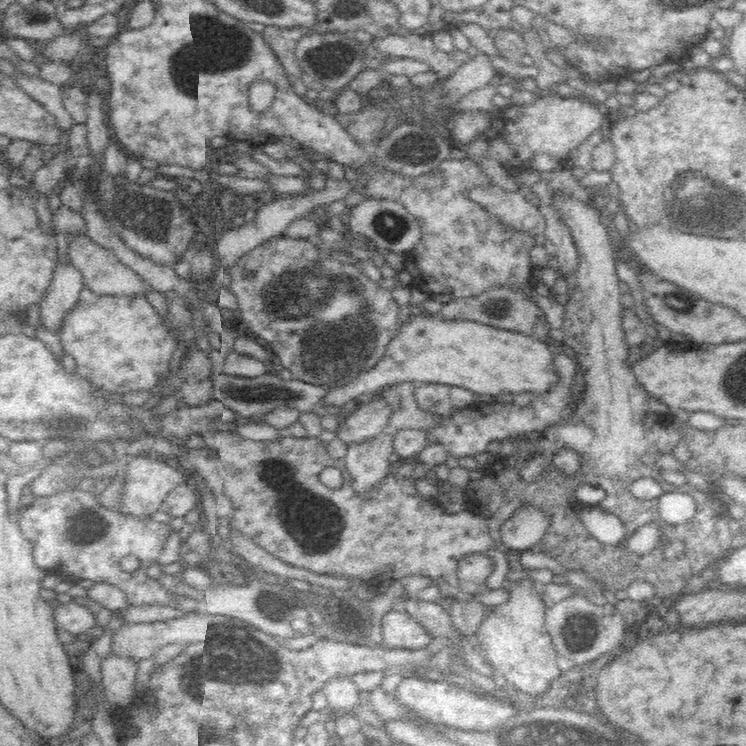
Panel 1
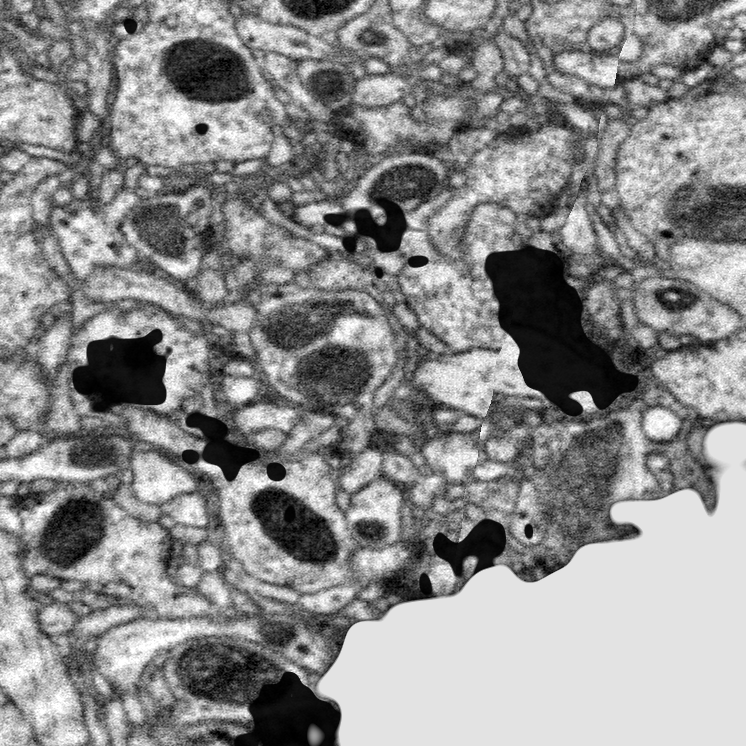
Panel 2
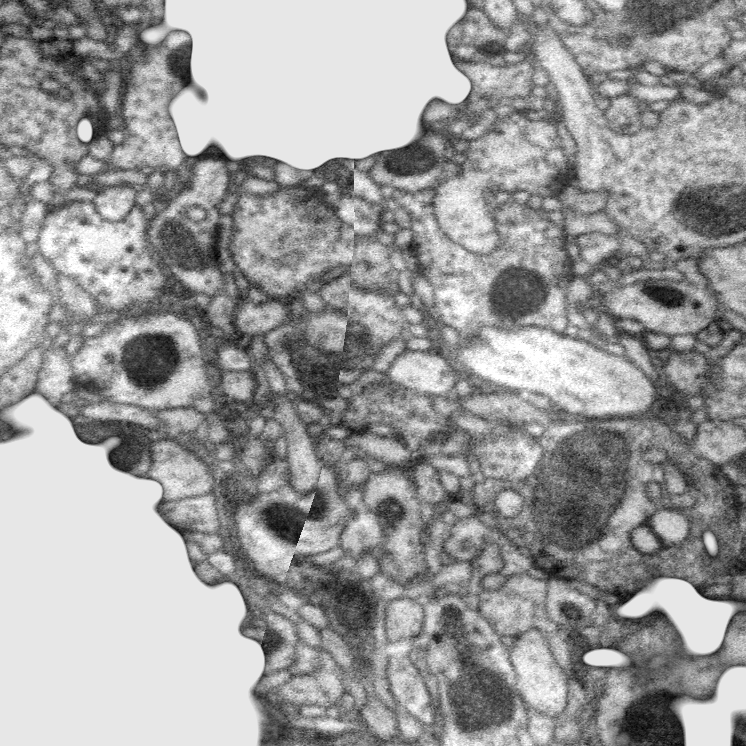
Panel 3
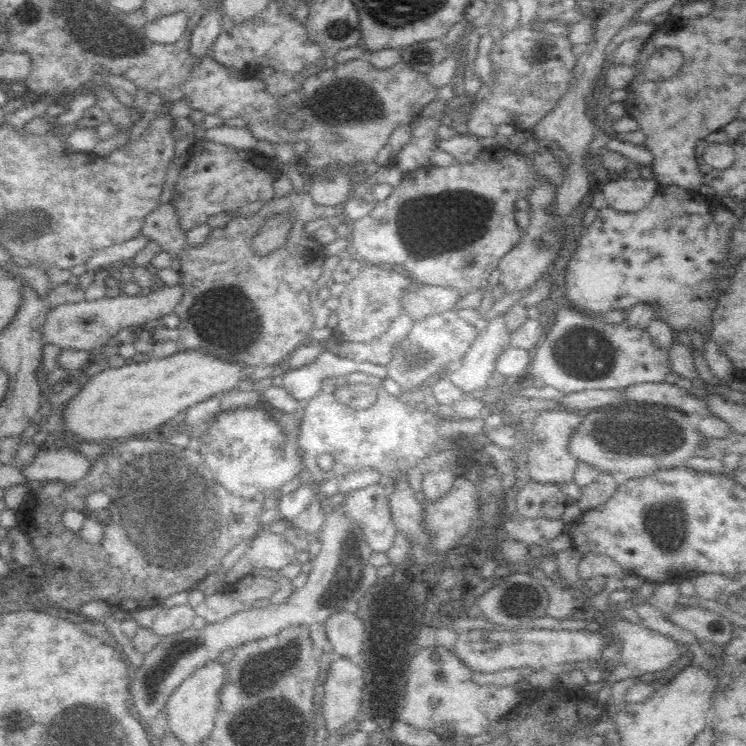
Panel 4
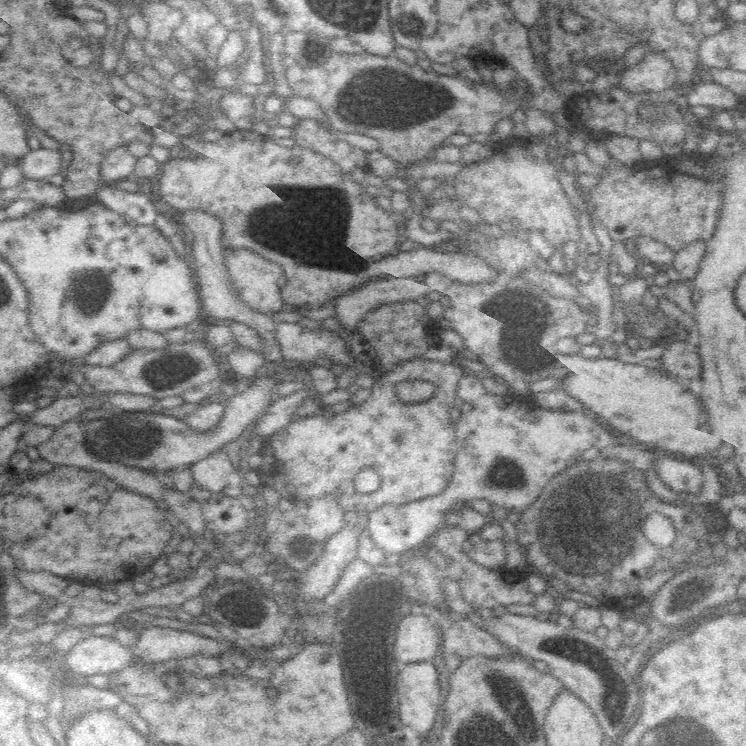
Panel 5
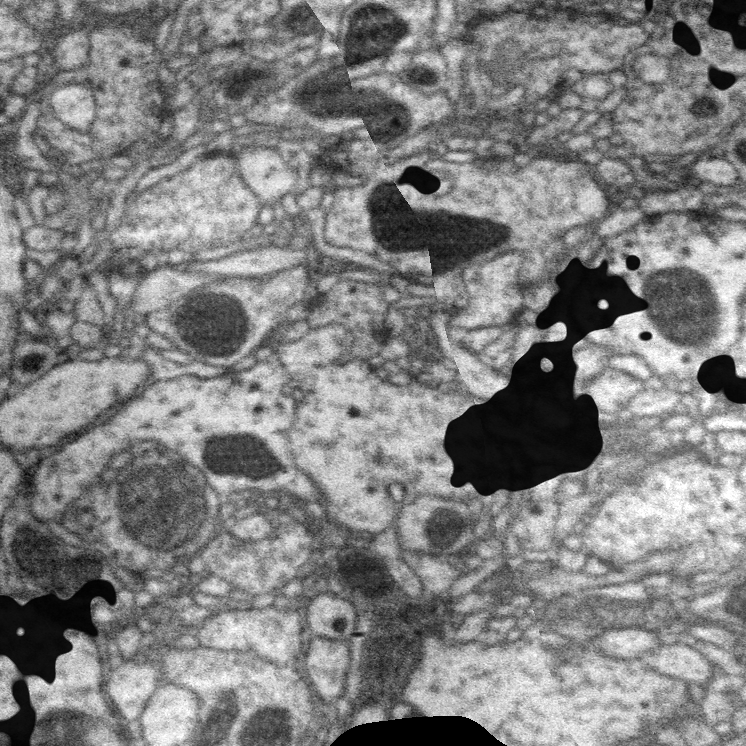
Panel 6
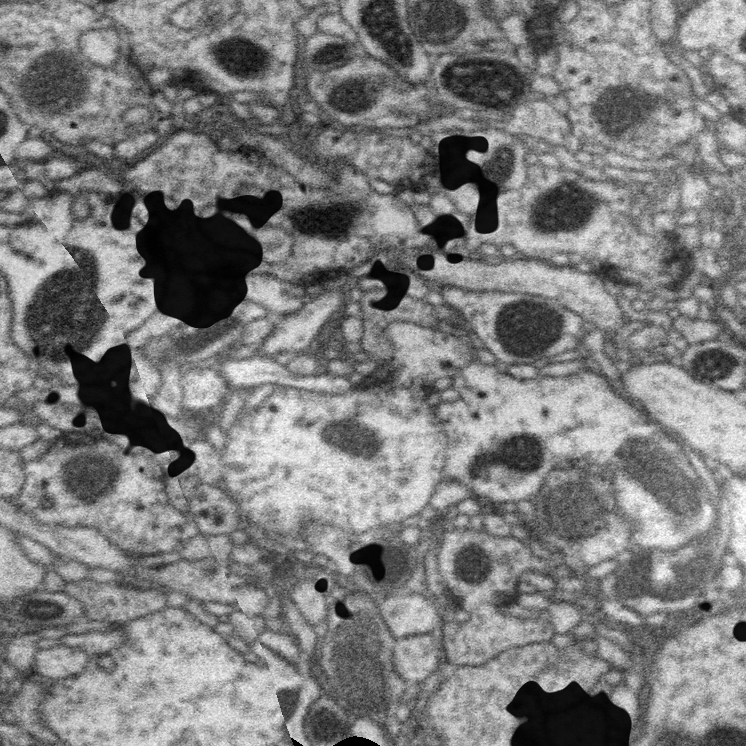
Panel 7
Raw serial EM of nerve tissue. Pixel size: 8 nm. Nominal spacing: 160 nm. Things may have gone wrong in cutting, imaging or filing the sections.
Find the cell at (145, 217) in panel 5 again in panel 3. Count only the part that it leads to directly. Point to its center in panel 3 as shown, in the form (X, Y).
(115, 204)

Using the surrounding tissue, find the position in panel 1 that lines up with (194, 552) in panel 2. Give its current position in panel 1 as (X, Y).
(197, 553)

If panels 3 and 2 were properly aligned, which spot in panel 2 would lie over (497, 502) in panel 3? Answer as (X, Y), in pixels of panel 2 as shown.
(498, 504)

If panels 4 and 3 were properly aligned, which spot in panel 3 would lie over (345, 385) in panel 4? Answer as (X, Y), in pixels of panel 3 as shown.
(402, 370)

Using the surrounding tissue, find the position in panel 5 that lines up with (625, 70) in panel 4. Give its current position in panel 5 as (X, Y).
(108, 63)

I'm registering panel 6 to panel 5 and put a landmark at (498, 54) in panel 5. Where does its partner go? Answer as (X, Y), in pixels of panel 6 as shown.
(230, 48)

